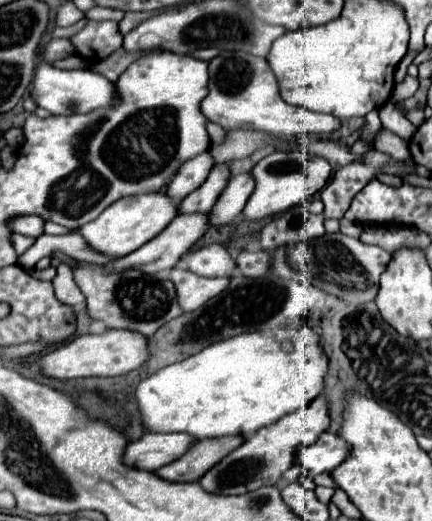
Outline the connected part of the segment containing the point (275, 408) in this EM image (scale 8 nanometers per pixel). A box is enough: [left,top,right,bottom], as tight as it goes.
[136,325,328,439]

